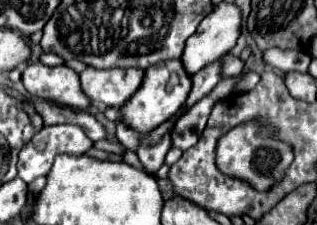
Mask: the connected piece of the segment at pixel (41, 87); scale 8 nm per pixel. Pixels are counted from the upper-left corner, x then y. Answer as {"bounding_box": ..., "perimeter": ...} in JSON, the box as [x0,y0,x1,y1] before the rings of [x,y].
{"bounding_box":[23,62,91,110],"perimeter":[[[41,62],[29,64],[23,72],[23,86],[33,98],[49,100],[73,110],[87,110],[91,100],[81,92],[79,74],[69,66],[45,66]]]}

